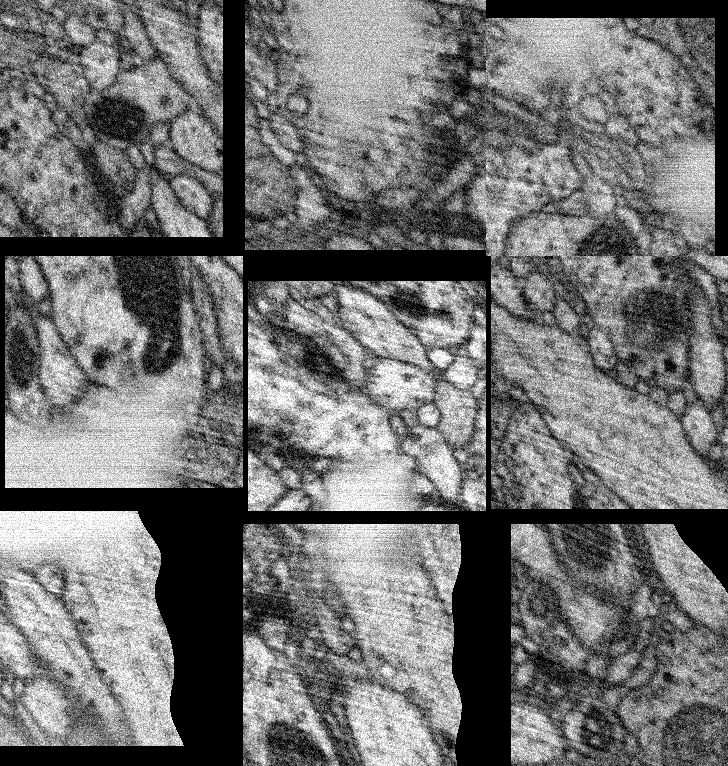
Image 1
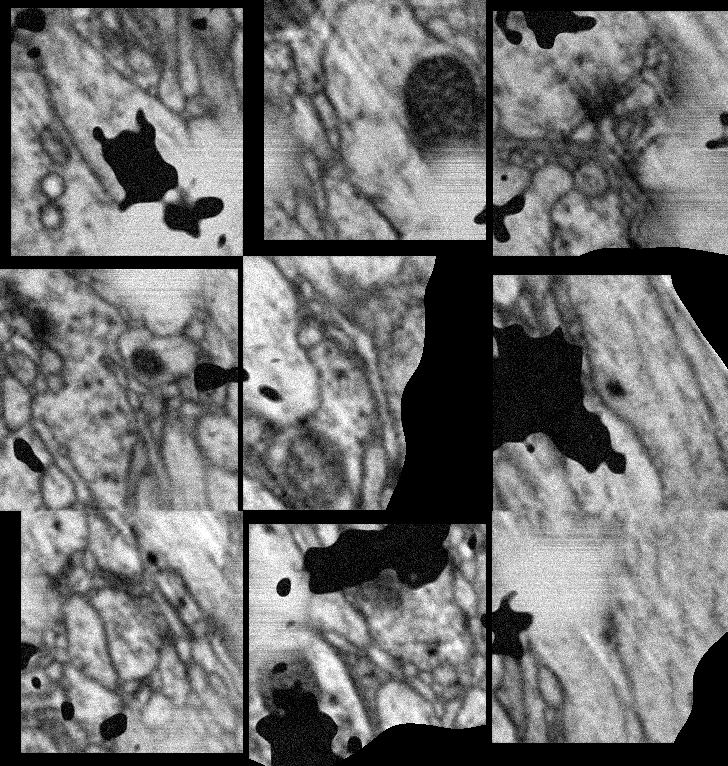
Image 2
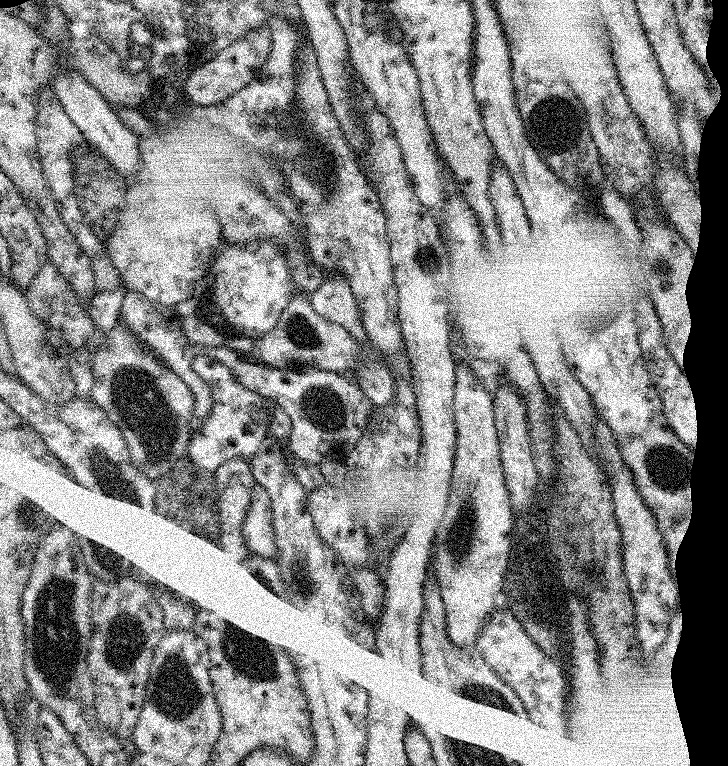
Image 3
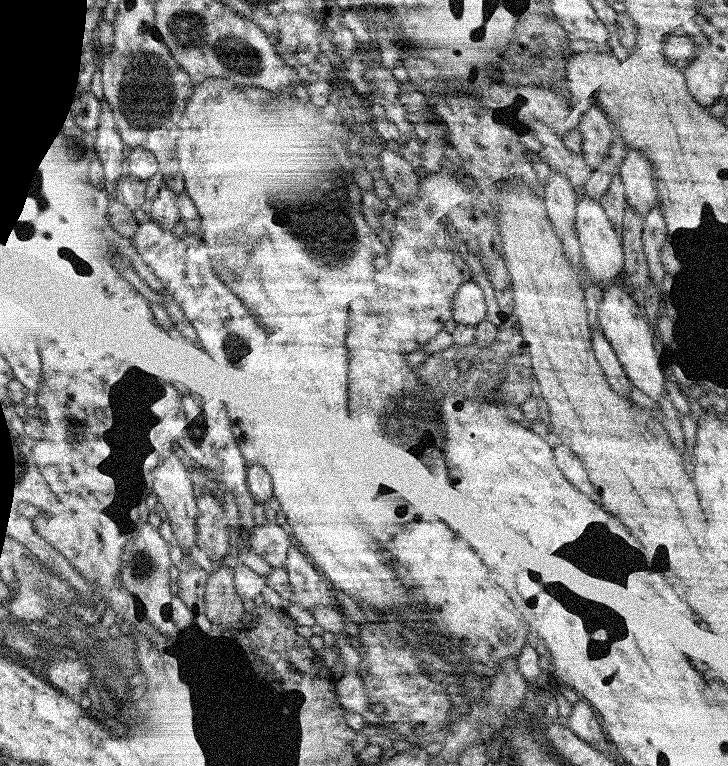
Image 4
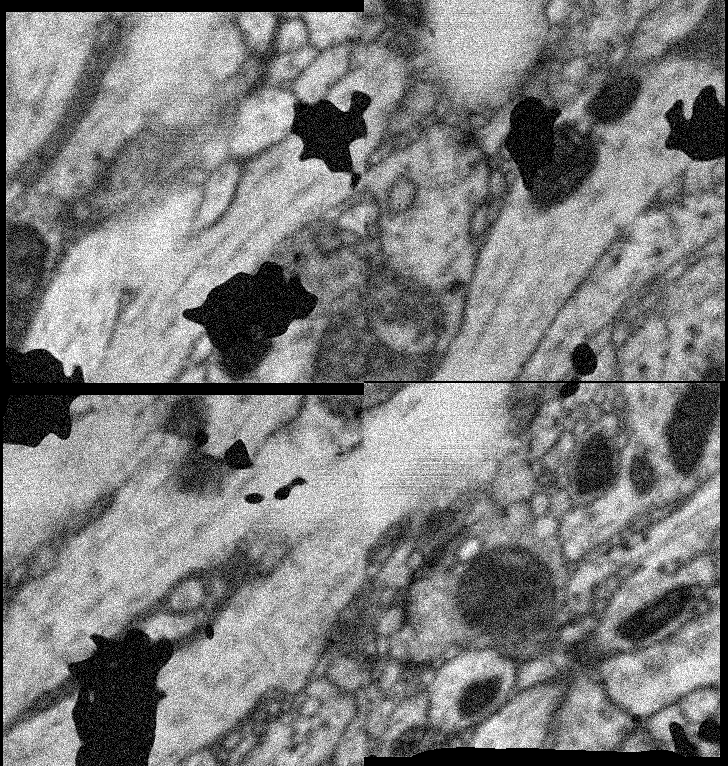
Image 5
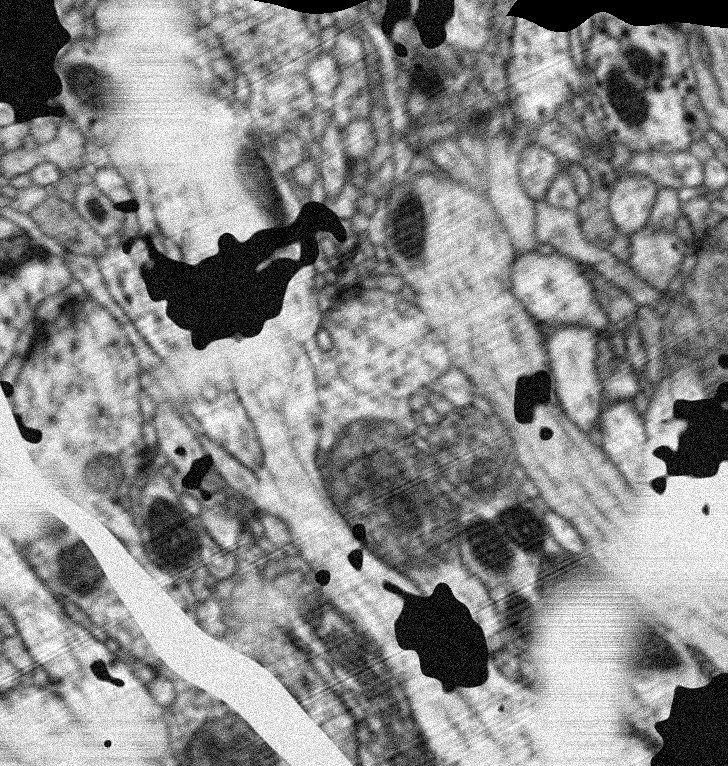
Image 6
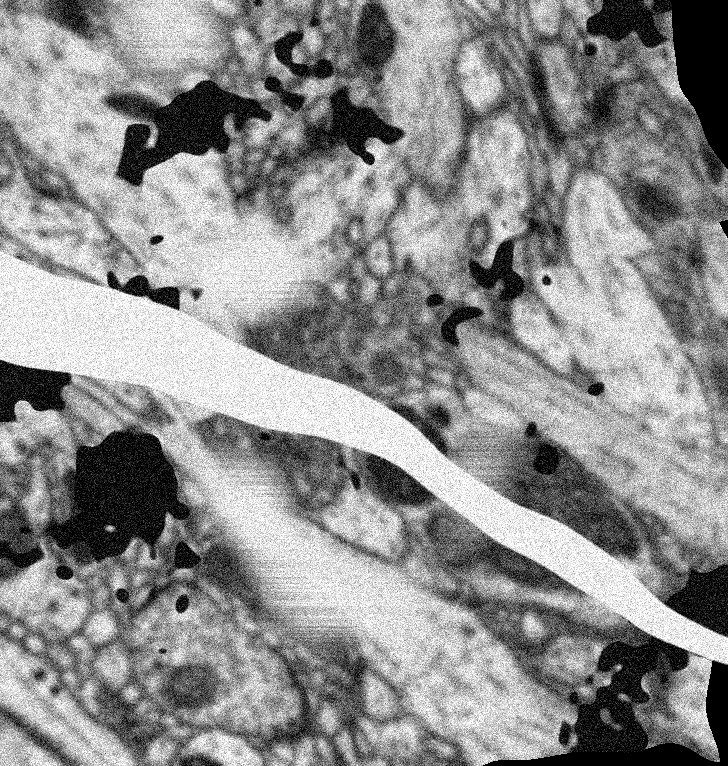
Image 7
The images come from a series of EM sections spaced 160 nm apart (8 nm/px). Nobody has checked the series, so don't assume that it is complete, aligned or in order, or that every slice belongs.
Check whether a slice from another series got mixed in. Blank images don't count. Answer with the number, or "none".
3

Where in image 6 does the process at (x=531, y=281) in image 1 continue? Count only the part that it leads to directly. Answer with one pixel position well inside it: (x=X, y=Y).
(x=458, y=391)

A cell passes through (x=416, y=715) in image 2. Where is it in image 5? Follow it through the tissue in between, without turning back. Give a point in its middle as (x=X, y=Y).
(x=469, y=688)

